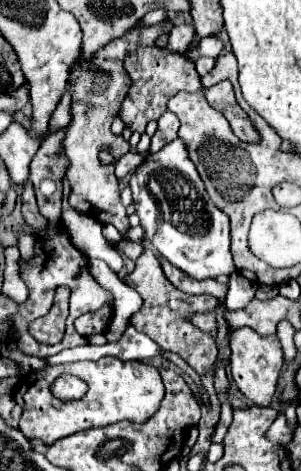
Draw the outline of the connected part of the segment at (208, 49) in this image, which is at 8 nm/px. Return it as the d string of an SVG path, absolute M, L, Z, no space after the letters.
M206 37L206 39L200 41L200 45L194 51L188 51L186 55L190 59L194 59L194 61L198 57L202 57L202 55L208 55L208 57L214 57L216 59L222 53L222 49L224 49L224 43L222 43L220 37Z

